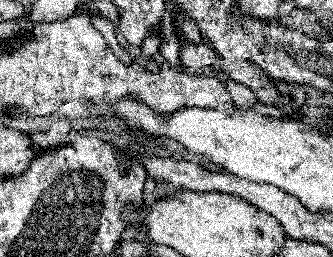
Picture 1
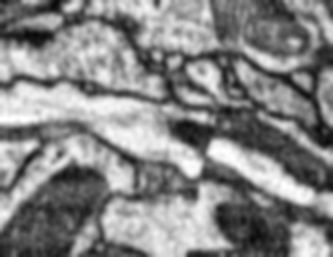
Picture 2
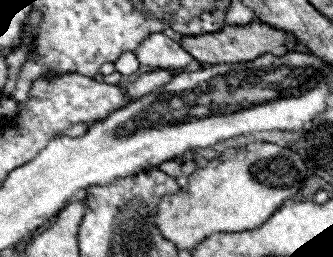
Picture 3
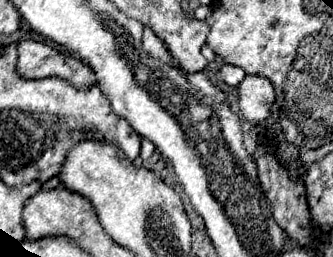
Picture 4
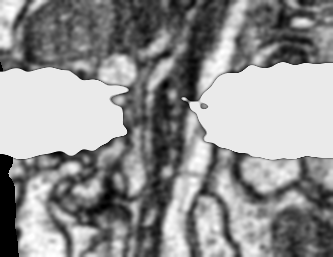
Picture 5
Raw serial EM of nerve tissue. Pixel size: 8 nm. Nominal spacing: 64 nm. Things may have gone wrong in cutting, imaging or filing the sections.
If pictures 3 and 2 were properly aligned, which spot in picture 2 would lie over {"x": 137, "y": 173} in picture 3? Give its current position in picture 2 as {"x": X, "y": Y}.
{"x": 112, "y": 155}

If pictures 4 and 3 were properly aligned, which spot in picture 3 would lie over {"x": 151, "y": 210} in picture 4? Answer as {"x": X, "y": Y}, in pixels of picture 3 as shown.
{"x": 235, "y": 179}

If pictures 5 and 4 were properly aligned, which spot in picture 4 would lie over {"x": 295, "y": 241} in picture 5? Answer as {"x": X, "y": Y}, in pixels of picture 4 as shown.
{"x": 8, "y": 133}

